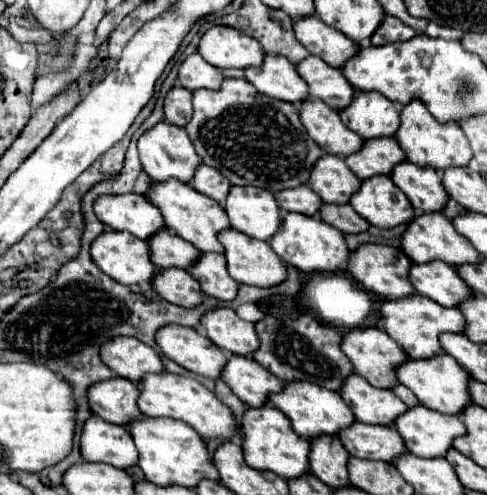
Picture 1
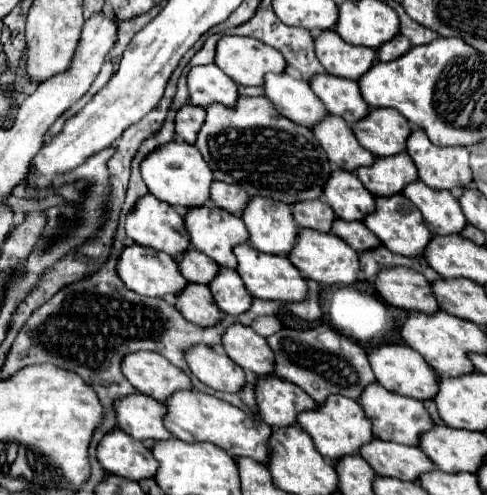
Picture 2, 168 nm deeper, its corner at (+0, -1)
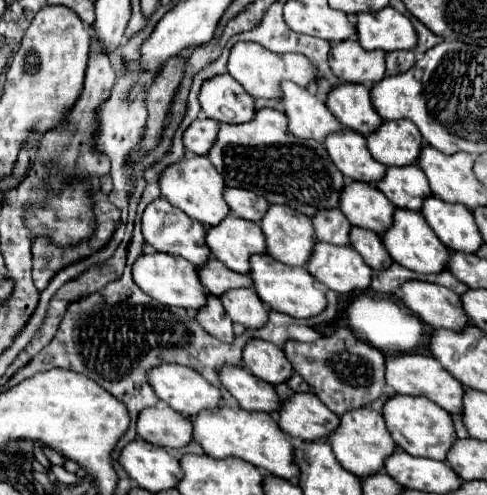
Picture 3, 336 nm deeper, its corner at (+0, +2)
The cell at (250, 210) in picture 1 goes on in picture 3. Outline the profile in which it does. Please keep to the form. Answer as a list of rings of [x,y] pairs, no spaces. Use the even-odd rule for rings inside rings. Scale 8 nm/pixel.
[[[270,205],[260,221],[266,251],[286,265],[306,265],[314,247],[314,229],[310,217],[288,205]]]

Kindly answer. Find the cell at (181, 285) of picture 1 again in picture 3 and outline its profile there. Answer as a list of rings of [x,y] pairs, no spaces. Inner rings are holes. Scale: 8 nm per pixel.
[[[208,293],[206,295],[206,305],[196,311],[196,321],[206,329],[210,335],[224,343],[232,343],[234,331],[232,331],[232,321],[226,317],[226,311],[222,309],[222,303],[216,295]]]

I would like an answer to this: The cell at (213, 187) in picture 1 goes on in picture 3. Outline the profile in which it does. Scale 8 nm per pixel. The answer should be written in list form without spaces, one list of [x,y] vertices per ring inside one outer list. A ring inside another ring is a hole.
[[[226,187],[224,189],[224,199],[230,205],[230,211],[242,219],[258,223],[262,219],[262,213],[268,209],[268,201],[258,197],[256,193],[250,193],[246,189],[238,187]]]

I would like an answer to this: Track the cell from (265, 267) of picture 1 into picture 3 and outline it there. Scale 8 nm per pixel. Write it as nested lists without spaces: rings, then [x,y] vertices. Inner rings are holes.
[[[268,253],[262,255],[252,255],[250,257],[250,273],[252,277],[252,287],[258,293],[258,297],[274,311],[292,315],[296,319],[306,319],[318,315],[326,307],[326,297],[320,287],[316,287],[314,277],[306,271],[306,267],[292,267],[278,263],[272,259]]]

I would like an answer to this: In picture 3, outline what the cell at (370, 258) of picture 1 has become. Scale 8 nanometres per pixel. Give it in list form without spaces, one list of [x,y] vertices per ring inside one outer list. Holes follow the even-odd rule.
[[[404,281],[400,285],[400,301],[418,315],[420,321],[438,329],[462,329],[468,325],[468,317],[462,311],[460,297],[442,285],[428,281]]]

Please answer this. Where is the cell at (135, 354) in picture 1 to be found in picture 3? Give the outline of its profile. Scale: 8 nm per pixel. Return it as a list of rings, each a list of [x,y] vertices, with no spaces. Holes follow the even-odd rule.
[[[162,363],[146,371],[146,379],[158,399],[168,403],[184,417],[196,415],[200,409],[218,407],[220,391],[200,373],[186,365]]]

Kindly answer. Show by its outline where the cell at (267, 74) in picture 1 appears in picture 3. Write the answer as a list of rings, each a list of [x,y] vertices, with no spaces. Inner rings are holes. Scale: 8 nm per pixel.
[[[282,81],[282,103],[288,117],[288,127],[296,137],[310,137],[324,141],[328,133],[340,131],[342,125],[328,111],[328,107],[304,87]]]

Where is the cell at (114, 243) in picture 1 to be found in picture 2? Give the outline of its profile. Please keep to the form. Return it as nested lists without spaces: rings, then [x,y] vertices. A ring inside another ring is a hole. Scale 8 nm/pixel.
[[[138,244],[126,246],[120,260],[118,260],[118,276],[122,282],[134,290],[140,296],[156,296],[164,298],[166,294],[180,294],[182,288],[186,288],[186,278],[180,274],[180,268],[172,256],[166,256],[164,252],[154,252],[154,248],[142,248]]]

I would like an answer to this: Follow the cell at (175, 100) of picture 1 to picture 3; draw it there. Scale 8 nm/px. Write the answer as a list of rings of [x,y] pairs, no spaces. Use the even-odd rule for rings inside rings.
[[[194,119],[184,131],[184,147],[194,155],[206,155],[206,149],[210,149],[210,141],[214,141],[214,133],[218,133],[218,121]]]

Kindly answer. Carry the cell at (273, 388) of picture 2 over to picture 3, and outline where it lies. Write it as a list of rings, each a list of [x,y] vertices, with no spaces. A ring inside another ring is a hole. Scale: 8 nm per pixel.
[[[292,393],[278,411],[278,427],[302,441],[326,439],[338,427],[334,415],[314,393]]]

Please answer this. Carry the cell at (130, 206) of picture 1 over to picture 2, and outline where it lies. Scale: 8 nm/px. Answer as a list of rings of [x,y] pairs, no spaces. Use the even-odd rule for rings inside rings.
[[[152,194],[140,198],[136,202],[136,208],[126,216],[126,236],[140,246],[162,250],[174,258],[180,258],[190,248],[190,236],[184,226],[184,214]]]

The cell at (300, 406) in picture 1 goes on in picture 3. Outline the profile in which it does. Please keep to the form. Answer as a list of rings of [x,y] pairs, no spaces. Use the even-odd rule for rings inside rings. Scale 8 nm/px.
[[[360,407],[360,409],[350,409],[340,417],[340,425],[338,429],[334,429],[334,433],[330,433],[328,443],[334,451],[334,457],[338,459],[338,463],[354,473],[356,477],[366,477],[370,473],[376,473],[378,469],[382,469],[384,459],[396,449],[382,413],[370,409],[370,407]]]

